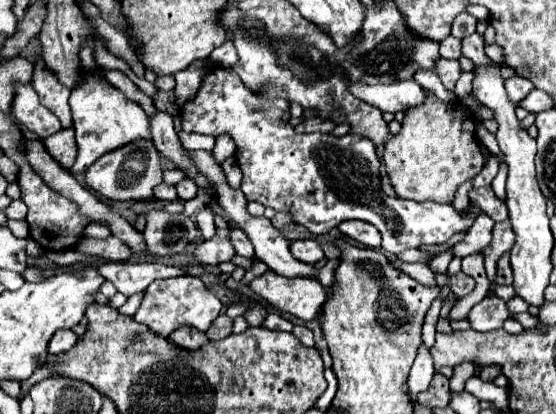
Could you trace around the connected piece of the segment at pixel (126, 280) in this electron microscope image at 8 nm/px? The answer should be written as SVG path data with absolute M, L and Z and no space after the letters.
M106 262L106 264L95 266L106 280L110 280L118 288L118 292L126 296L146 290L158 278L170 278L170 276L184 274L182 268L166 266L162 262L132 262L132 264Z

